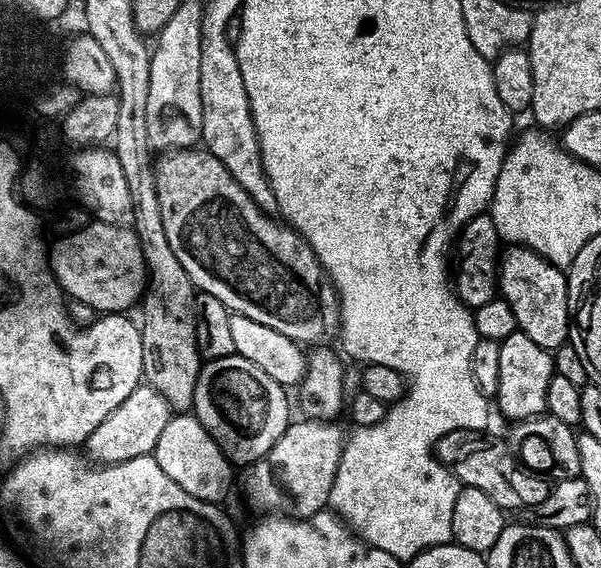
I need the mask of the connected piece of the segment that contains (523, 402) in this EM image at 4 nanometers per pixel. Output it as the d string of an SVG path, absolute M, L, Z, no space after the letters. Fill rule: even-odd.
M521 331L512 332L508 338L500 341L499 350L499 390L495 397L495 408L509 419L509 422L530 420L533 416L540 416L547 406L547 388L555 375L555 360L550 349L531 342Z

